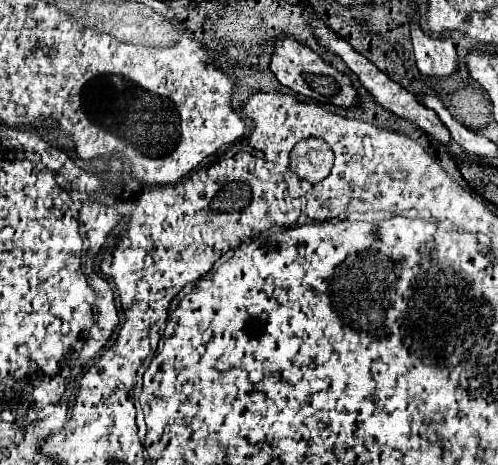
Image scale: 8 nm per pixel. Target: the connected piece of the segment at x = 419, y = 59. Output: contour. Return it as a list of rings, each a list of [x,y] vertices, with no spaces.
[[[411,14],[411,38],[413,38],[415,64],[423,76],[449,78],[459,70],[453,42],[425,36],[423,30],[417,26],[415,14]]]

